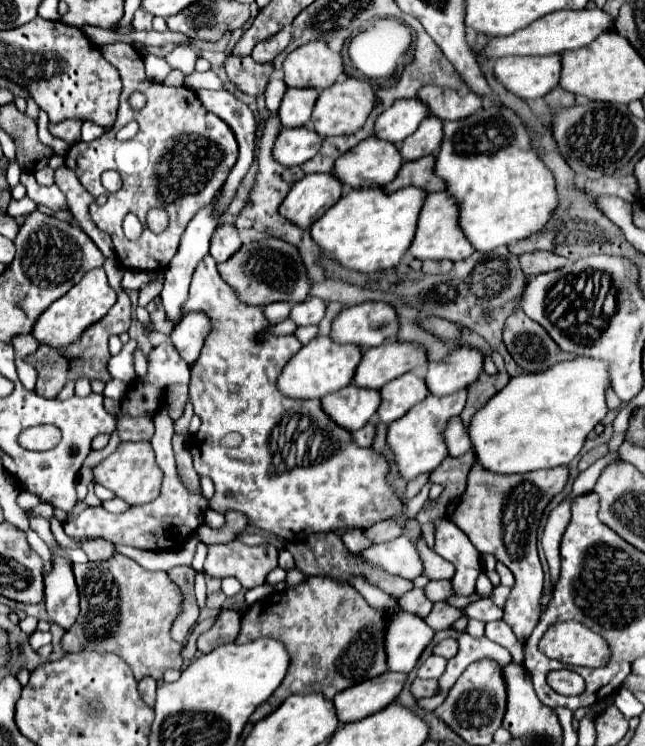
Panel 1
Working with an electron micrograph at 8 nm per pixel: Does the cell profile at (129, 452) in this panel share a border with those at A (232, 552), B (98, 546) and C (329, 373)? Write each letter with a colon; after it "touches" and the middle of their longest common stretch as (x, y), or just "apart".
A: apart
B: apart
C: apart

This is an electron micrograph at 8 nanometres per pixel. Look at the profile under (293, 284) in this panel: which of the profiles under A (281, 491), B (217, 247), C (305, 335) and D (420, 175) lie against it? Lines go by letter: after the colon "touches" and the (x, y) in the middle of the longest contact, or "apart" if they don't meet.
A: touches (234, 290)
B: touches (233, 254)
C: apart
D: apart

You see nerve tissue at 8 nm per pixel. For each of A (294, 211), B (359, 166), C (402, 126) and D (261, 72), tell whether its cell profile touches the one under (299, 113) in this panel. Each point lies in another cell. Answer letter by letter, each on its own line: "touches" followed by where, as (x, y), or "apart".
A: apart
B: apart
C: apart
D: apart

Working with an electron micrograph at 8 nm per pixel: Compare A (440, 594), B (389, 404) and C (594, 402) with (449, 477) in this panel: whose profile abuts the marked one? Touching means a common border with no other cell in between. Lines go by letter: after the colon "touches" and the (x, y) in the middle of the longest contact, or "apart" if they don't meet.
A: apart
B: apart
C: touches (475, 455)

